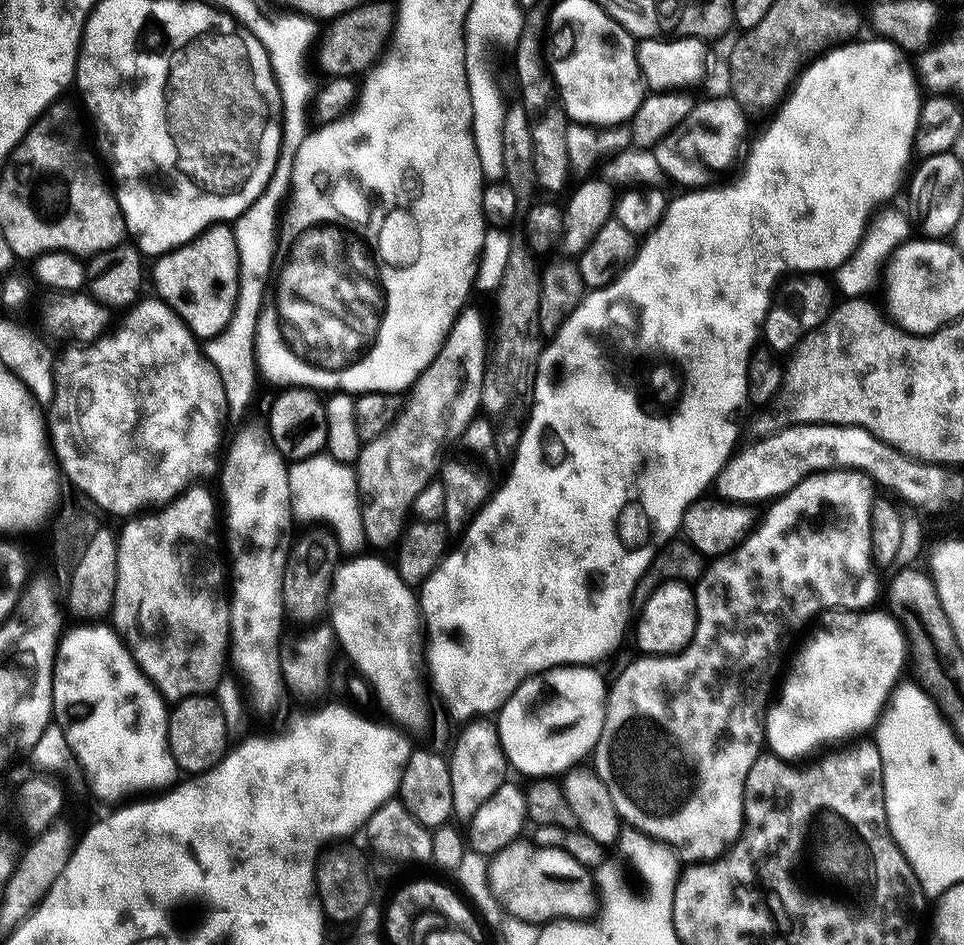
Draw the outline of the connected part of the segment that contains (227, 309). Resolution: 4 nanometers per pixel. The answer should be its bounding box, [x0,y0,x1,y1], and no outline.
[150,223,240,342]

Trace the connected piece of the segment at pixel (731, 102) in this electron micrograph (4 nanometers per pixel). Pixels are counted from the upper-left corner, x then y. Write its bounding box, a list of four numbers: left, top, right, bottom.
[654,94,746,190]

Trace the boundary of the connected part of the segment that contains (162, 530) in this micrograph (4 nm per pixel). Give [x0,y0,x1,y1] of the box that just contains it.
[110,486,230,702]

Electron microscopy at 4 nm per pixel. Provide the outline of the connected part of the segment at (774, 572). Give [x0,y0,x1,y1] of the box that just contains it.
[590,470,882,865]

